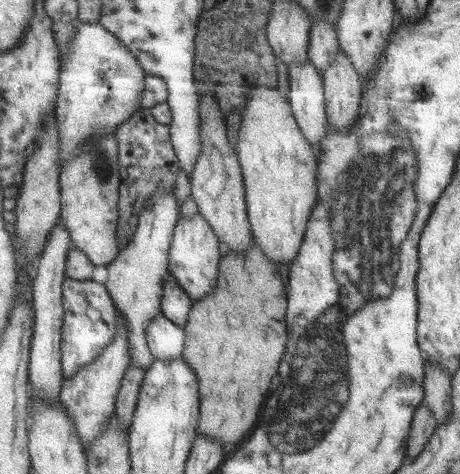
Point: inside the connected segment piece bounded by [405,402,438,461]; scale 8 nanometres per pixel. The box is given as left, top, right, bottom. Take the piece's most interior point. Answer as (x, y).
(424, 425)

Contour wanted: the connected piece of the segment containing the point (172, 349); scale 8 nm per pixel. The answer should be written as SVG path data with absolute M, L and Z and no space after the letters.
M159 314L147 326L147 343L155 359L176 360L185 349L185 330Z

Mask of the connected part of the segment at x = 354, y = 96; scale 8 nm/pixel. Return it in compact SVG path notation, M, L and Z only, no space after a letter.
M341 51L322 73L328 124L344 130L355 123L361 109L363 86L350 59Z

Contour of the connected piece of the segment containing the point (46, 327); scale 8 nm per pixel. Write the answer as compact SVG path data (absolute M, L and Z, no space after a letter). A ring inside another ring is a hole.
M60 221L58 227L50 234L42 256L37 262L38 276L33 282L35 304L35 337L31 356L31 382L33 398L45 398L45 402L59 402L67 380L64 374L63 340L65 329L65 282L69 279L69 256L74 247L72 231Z

